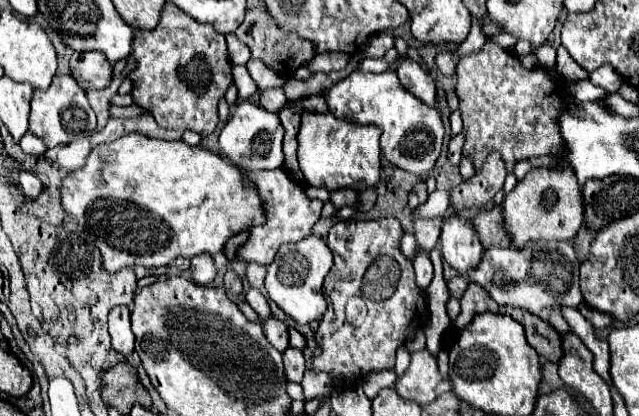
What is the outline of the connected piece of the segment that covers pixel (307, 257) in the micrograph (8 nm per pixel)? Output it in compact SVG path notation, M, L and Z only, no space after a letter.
M308 235L298 243L288 243L278 249L278 255L268 265L266 291L268 297L294 321L314 323L320 321L328 309L326 297L322 293L322 281L332 267L332 251L326 241L316 235Z

